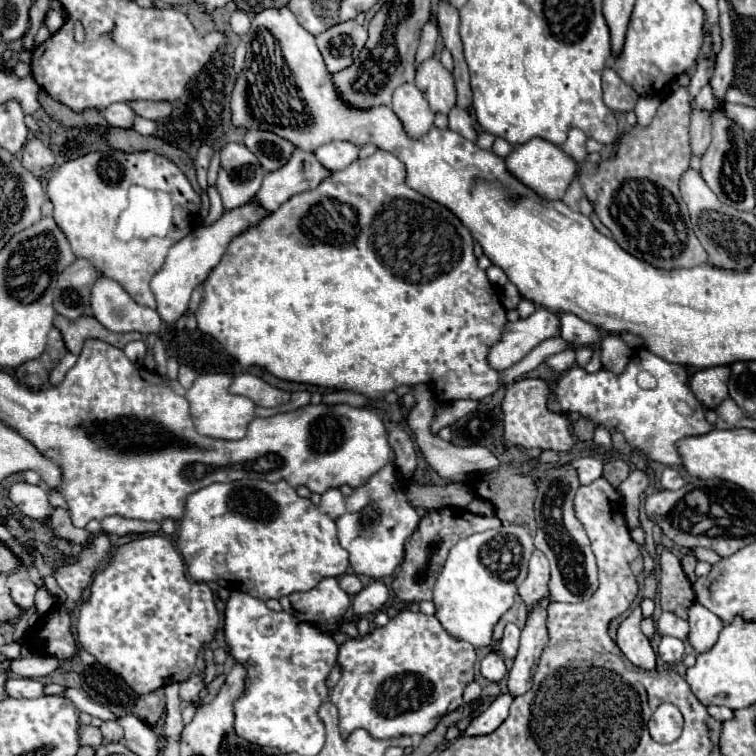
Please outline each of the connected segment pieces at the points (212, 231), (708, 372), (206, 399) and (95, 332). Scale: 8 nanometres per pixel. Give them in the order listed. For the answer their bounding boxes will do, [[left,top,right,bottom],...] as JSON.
[[151,204,267,324],[691,368,729,410],[185,374,255,440],[53,314,143,354]]

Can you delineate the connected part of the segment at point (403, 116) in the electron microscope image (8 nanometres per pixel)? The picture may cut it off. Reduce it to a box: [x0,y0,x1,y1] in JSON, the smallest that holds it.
[391,84,433,138]

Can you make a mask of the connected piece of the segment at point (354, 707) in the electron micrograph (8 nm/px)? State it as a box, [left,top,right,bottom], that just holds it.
[331,612,475,740]

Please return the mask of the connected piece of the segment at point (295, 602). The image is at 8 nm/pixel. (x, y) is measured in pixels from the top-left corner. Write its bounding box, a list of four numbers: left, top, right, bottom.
[279,578,351,632]

